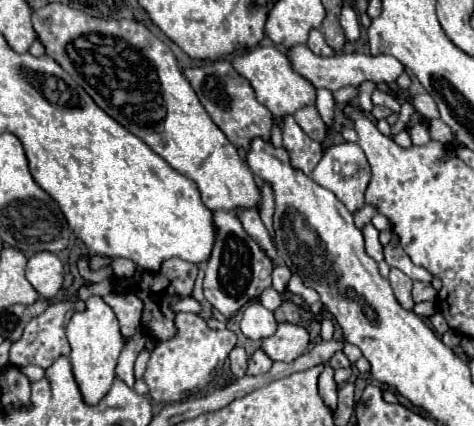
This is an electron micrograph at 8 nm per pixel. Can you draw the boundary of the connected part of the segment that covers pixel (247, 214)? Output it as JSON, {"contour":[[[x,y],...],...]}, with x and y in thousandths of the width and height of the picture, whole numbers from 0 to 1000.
{"contour":[[[532,486],[532,491],[498,491],[498,509],[506,514],[515,542],[549,575],[549,585],[570,603],[570,613],[578,613],[582,608],[582,580],[578,580],[578,566],[574,566],[565,538],[557,533],[557,523],[549,514],[544,486]]]}

